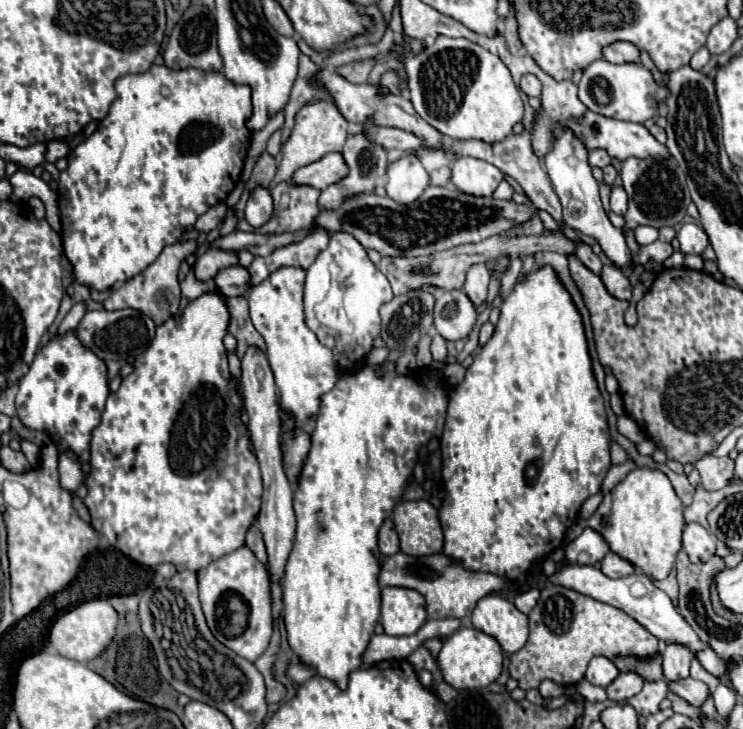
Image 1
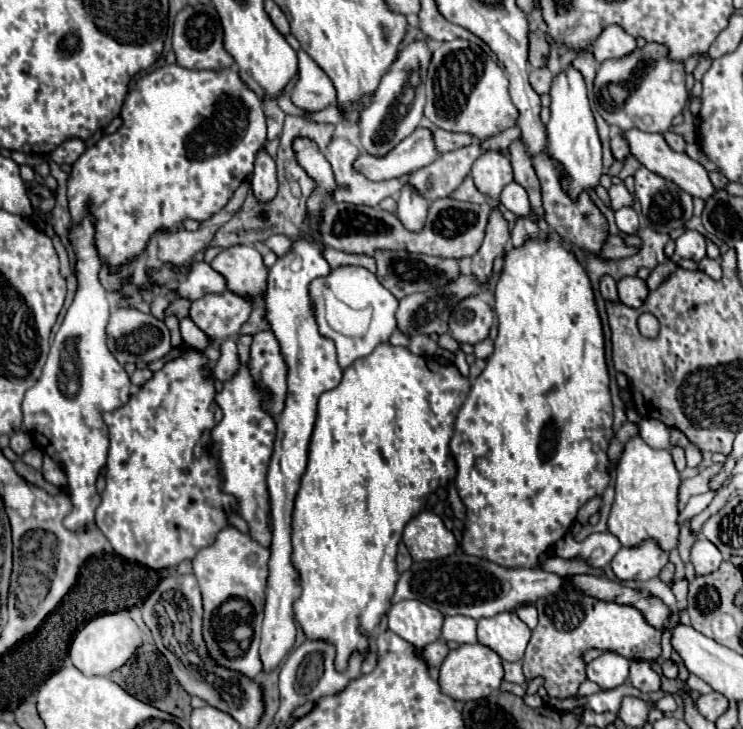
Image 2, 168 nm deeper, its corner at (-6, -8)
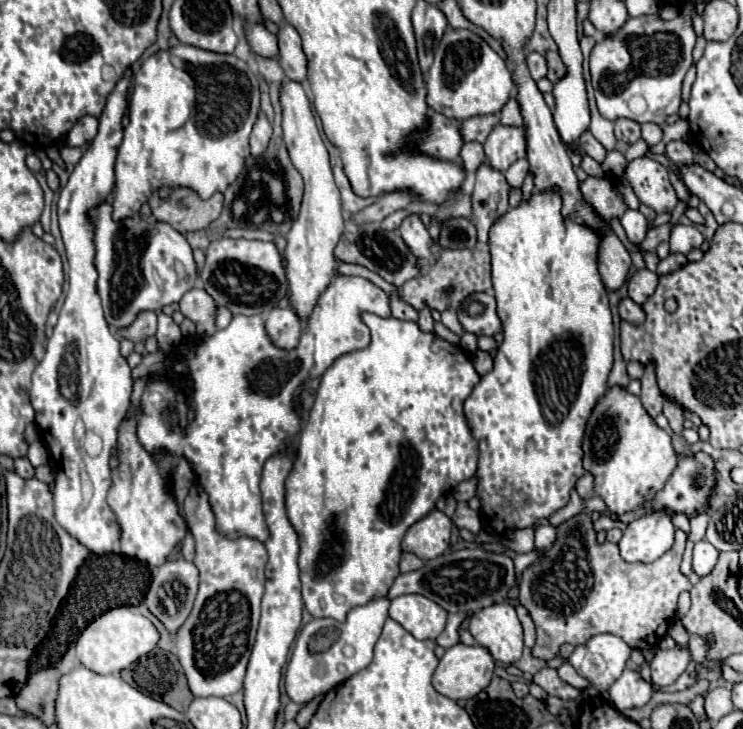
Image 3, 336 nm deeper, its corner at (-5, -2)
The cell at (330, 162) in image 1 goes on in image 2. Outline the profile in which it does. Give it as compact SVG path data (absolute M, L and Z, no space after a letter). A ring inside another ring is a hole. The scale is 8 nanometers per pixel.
M417 128L401 144L397 144L387 156L375 158L369 154L359 154L353 162L353 170L363 174L367 180L389 180L403 174L411 174L435 160L437 152L431 142L431 132L427 128Z

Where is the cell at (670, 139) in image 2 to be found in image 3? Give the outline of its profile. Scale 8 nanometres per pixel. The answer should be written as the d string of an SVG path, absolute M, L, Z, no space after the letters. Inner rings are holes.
M678 140L678 142L668 142L668 144L666 144L666 156L668 156L672 162L680 164L680 166L690 166L690 164L694 164L694 152L692 152L692 148L690 148L686 142L682 142L682 140Z

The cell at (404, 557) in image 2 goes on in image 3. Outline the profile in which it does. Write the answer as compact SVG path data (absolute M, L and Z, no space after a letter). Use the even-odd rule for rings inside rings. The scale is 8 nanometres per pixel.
M404 552L402 554L402 560L400 560L400 572L412 572L412 570L418 570L424 566L424 560L418 558L416 554L408 554Z

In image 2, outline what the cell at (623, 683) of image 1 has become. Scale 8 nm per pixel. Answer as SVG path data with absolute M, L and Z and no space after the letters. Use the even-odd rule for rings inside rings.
M633 660L629 668L629 682L641 692L657 692L661 688L659 674L645 660Z

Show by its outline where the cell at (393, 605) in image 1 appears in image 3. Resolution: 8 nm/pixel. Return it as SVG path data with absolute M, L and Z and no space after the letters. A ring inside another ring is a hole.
M404 594L400 598L394 598L390 604L390 618L400 622L418 640L436 640L446 626L446 616L448 614L440 604L432 602L430 598L424 598L422 594Z

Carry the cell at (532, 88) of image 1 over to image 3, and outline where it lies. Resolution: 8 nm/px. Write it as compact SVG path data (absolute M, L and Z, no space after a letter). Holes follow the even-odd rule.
M528 52L528 56L526 56L526 64L528 64L530 76L532 76L536 82L538 82L540 78L544 78L546 72L548 72L546 58L544 58L544 54L540 54L540 52Z

